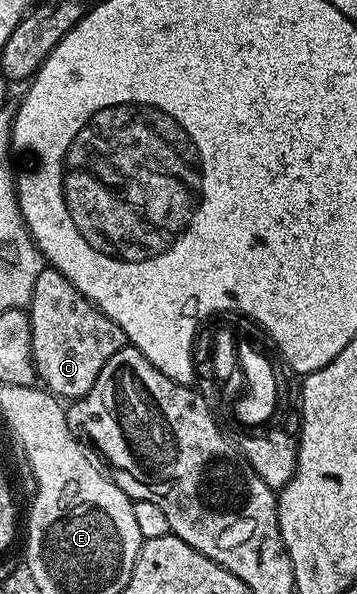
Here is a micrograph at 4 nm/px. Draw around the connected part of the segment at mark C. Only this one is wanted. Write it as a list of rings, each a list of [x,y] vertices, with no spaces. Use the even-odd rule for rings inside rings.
[[[42,267],[39,279],[35,279],[35,291],[27,306],[29,326],[31,327],[31,355],[33,365],[37,368],[40,384],[58,399],[76,399],[87,395],[103,371],[103,363],[115,355],[120,348],[117,345],[117,332],[121,330],[107,315],[98,311],[58,269]]]

